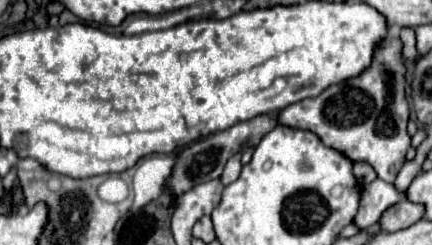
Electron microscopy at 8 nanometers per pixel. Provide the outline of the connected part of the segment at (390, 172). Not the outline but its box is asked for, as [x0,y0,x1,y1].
[276,38,410,182]

